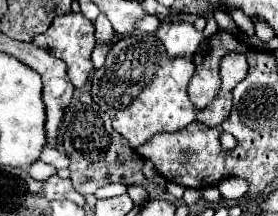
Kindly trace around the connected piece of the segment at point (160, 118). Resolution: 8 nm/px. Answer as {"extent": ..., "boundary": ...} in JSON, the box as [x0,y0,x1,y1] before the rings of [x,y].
{"extent":[90,30,232,148],"boundary":[[[136,30],[114,44],[114,50],[106,56],[106,64],[92,76],[90,94],[92,100],[110,116],[114,130],[120,132],[132,148],[138,148],[154,134],[176,132],[194,120],[206,126],[216,126],[228,118],[232,108],[232,90],[228,88],[222,90],[220,106],[208,106],[204,110],[194,108],[186,94],[192,70],[194,66],[190,60],[182,56],[174,60],[168,58],[154,32]]]}

